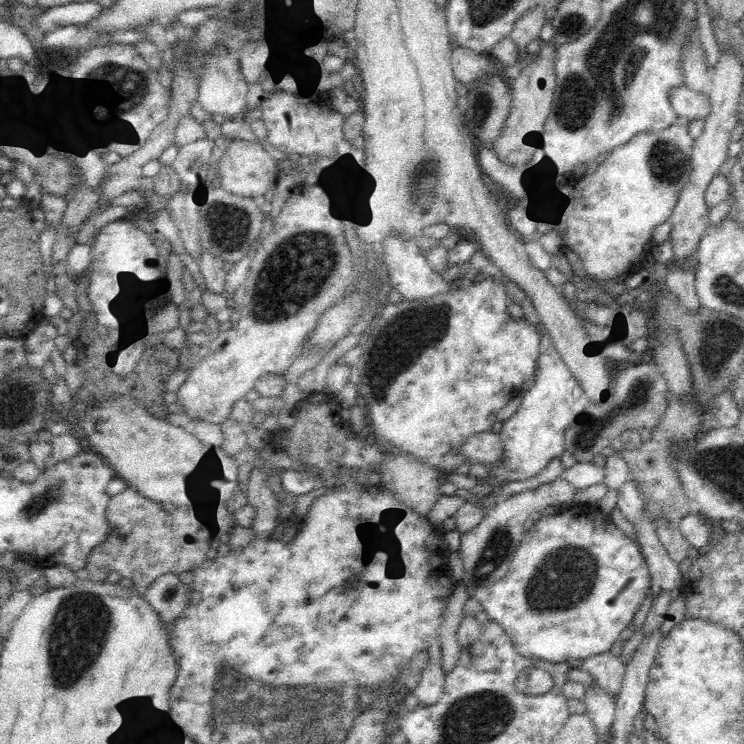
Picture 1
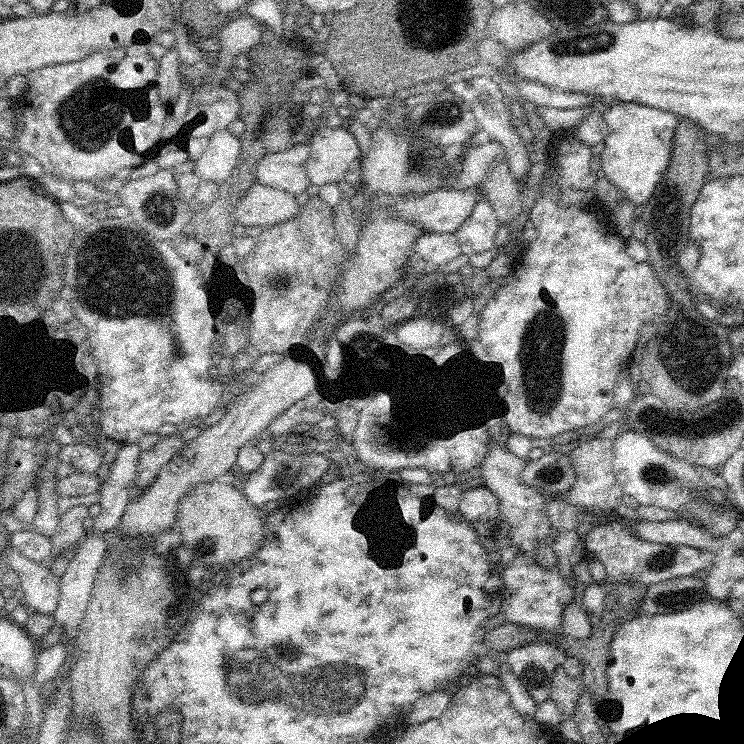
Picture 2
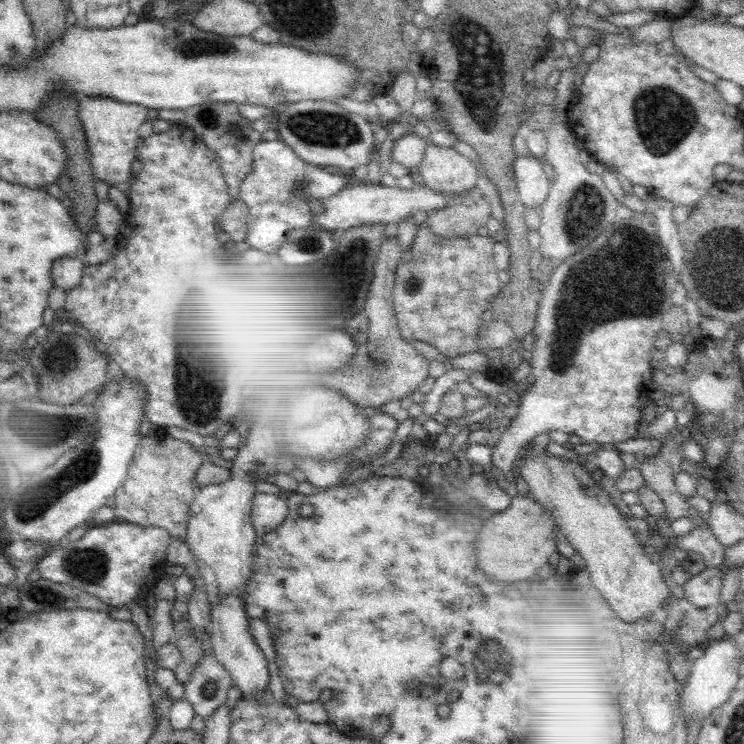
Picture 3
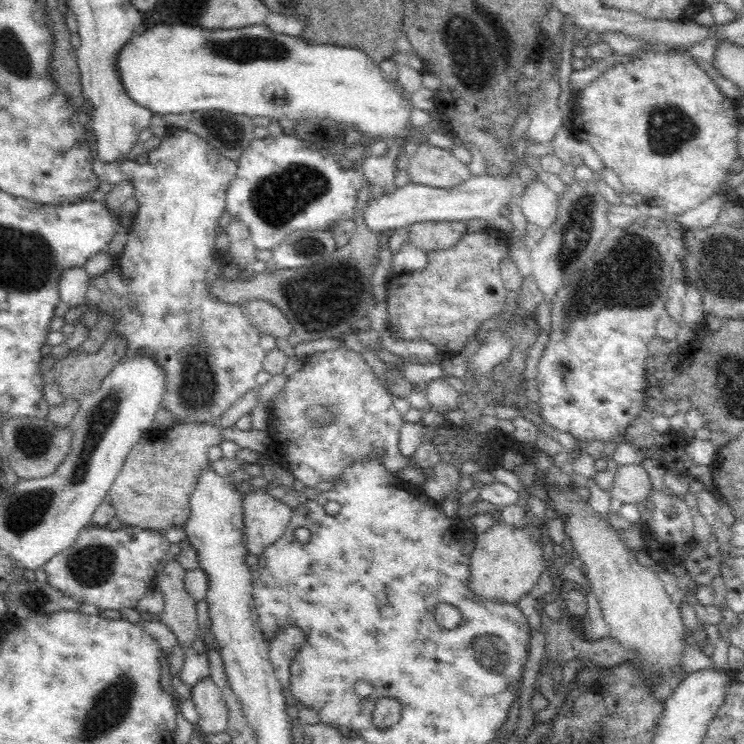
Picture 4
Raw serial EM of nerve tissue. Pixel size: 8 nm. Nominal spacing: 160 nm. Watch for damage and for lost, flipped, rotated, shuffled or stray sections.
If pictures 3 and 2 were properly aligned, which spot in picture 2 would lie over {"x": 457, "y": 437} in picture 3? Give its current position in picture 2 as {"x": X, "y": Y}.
{"x": 286, "y": 437}

